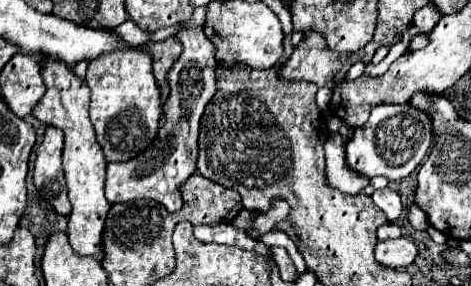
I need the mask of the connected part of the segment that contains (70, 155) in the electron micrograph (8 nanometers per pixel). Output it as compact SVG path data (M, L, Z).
M41 60L41 76L45 80L47 92L41 98L41 104L33 108L31 116L43 124L57 126L65 132L65 146L63 146L63 170L69 188L69 200L73 212L69 214L69 242L73 250L81 256L95 256L103 258L101 250L101 232L105 224L105 216L111 204L105 198L105 156L101 146L95 140L95 130L89 120L89 96L91 90L85 80L77 78L67 64L61 60Z

